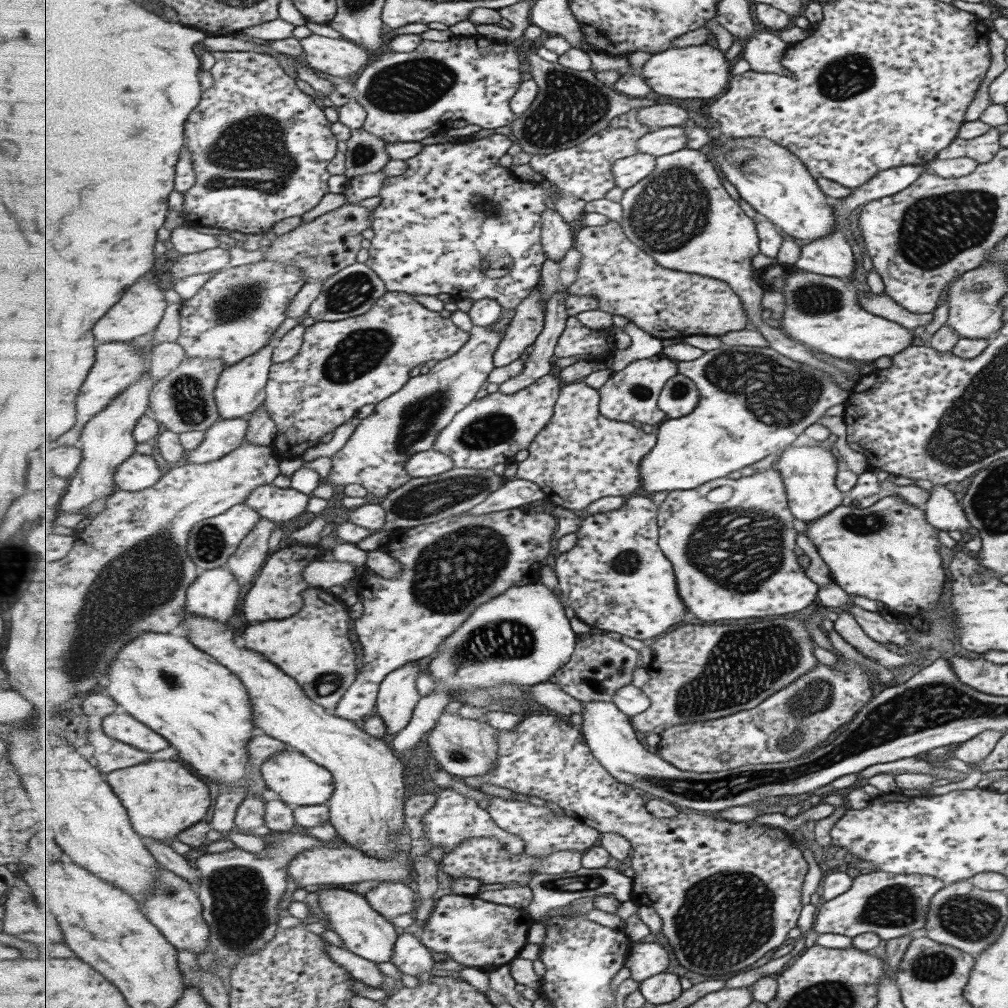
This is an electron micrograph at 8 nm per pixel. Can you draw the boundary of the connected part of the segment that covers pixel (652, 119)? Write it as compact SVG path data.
M655 104L639 110L638 120L653 129L679 126L689 120L689 112L675 104Z

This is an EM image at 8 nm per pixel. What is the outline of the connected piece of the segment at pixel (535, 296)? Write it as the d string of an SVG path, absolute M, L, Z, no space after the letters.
M541 286L534 289L515 309L515 316L505 329L506 335L494 354L494 364L506 367L530 351L546 326L546 305Z

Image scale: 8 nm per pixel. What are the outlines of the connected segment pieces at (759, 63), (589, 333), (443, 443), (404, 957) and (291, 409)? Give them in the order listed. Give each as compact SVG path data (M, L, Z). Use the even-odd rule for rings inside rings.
M759 32L753 34L743 42L743 57L750 64L750 69L755 72L771 72L784 76L792 76L783 66L782 60L785 50L791 44L783 42L776 32Z
M569 317L566 328L558 340L555 354L559 358L577 356L579 360L605 361L617 350L616 338L609 329L593 330Z
M555 370L515 394L499 391L474 400L470 407L458 412L450 426L439 434L435 450L451 457L455 461L455 466L459 468L493 468L495 464L505 464L515 459L516 454L521 450L527 450L536 436L554 419L558 398L564 385L559 377L559 370Z
M418 933L399 934L398 943L395 944L395 956L391 962L403 973L410 974L419 981L427 982L435 976L432 950L421 942Z
M388 290L385 296L381 296L381 298L375 302L375 306L373 306L369 312L361 314L361 316L354 316L353 318L335 322L316 321L307 328L302 350L299 351L299 354L295 356L294 359L283 363L273 364L270 368L270 382L266 386L267 396L266 403L263 407L267 408L269 416L271 416L271 418L275 420L275 424L277 424L278 434L274 440L273 446L276 448L278 456L283 459L301 457L301 455L305 454L309 448L317 446L319 442L321 443L321 440L323 440L327 434L333 434L341 424L345 424L347 420L355 418L357 412L359 412L363 406L367 406L367 404L376 406L377 404L382 403L382 400L389 399L390 396L401 391L402 388L410 382L411 374L409 374L409 372L411 372L413 368L417 368L419 364L424 365L425 362L429 362L429 360L436 360L436 362L439 362L455 355L455 353L458 353L466 346L469 339L471 339L471 333L465 332L465 330L459 328L458 325L455 324L455 321L451 320L451 317L443 318L439 312L428 310L421 302L417 302L415 296L406 292Z

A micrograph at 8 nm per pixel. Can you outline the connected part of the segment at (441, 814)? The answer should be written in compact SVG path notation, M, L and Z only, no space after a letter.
M445 788L437 791L438 798L435 806L425 814L425 831L427 837L431 839L431 845L442 846L444 852L451 852L457 849L457 845L471 839L473 837L497 837L509 854L523 853L525 851L525 841L519 835L507 832L501 828L495 819L491 816L488 809L483 809L479 806L479 801L473 797L467 797L455 791L453 788Z

